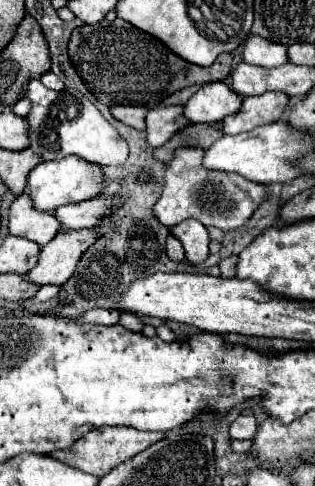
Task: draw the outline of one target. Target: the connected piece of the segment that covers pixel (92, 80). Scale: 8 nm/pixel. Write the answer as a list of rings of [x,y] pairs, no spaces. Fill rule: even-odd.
[[[118,18],[114,22],[102,20],[98,24],[78,26],[70,36],[68,56],[86,88],[106,106],[128,104],[156,108],[164,98],[182,88],[206,82],[224,82],[232,70],[232,54],[220,54],[212,66],[202,68],[182,60],[164,42],[152,34],[140,32],[130,22],[122,20],[120,26]]]

